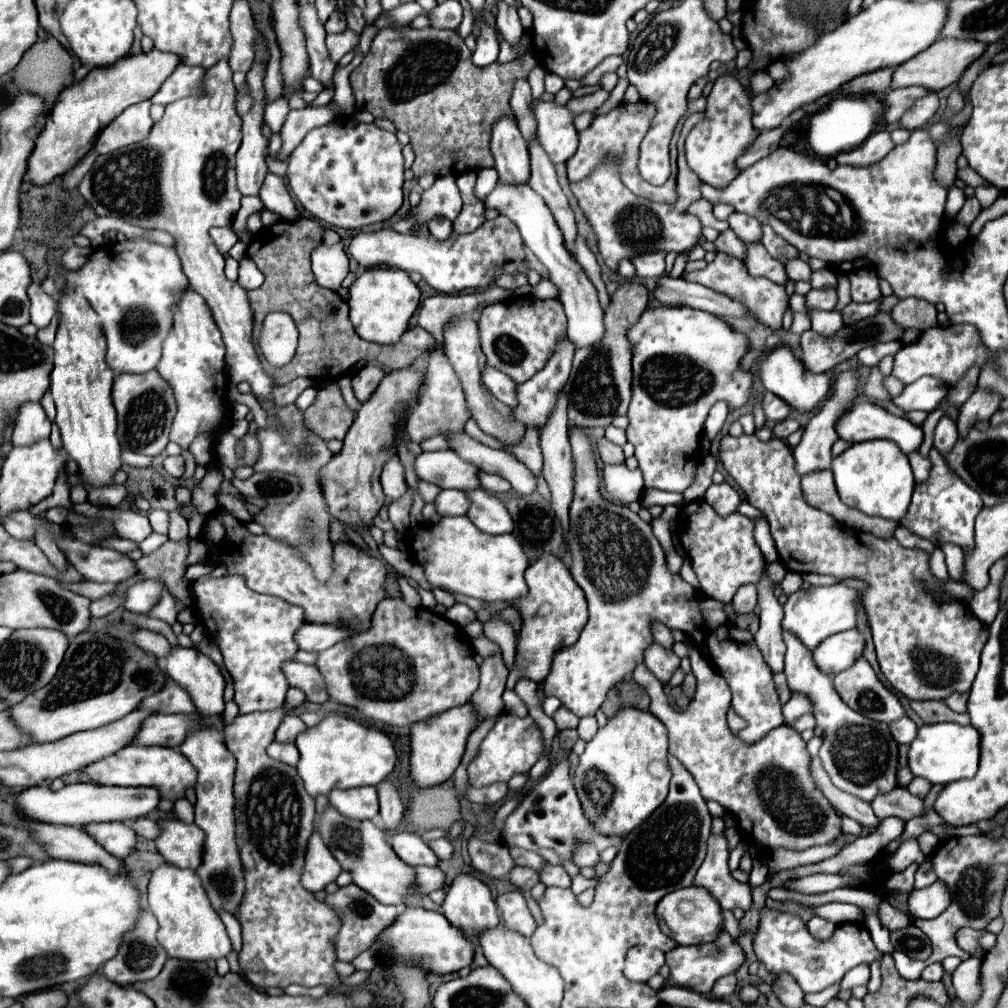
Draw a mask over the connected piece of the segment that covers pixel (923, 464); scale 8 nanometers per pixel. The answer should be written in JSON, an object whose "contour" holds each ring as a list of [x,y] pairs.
{"contour":[[[911,452],[911,454],[909,454],[909,462],[911,462],[911,468],[913,468],[915,484],[921,484],[925,478],[929,478],[929,472],[931,472],[931,462],[929,462],[929,458],[923,458],[923,456],[919,456],[917,452]]]}

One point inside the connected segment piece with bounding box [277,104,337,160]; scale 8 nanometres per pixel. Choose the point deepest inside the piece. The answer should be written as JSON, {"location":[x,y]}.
{"location":[299,122]}

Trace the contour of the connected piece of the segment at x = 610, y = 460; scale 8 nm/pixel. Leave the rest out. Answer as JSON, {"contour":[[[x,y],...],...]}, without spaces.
{"contour":[[[601,438],[597,442],[597,452],[601,456],[603,464],[625,464],[625,456],[623,450],[615,444],[611,444],[607,438]]]}

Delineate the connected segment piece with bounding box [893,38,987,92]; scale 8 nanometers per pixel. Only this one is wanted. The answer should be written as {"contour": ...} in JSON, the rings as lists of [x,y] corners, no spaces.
{"contour":[[[937,40],[935,44],[929,46],[929,50],[919,52],[917,56],[913,56],[913,60],[907,60],[907,64],[901,64],[895,68],[893,72],[893,88],[903,88],[903,86],[923,86],[931,92],[939,92],[941,88],[947,88],[951,84],[955,84],[963,70],[977,60],[983,52],[985,52],[987,44],[981,42],[973,42],[973,40]]]}

